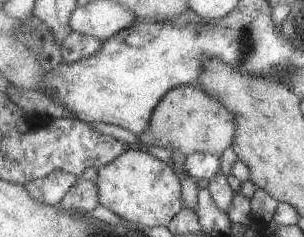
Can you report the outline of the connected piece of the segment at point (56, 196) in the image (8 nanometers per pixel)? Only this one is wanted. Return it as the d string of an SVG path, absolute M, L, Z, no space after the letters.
M57 169L40 179L29 181L25 186L30 195L43 204L59 205L80 178L81 176Z

